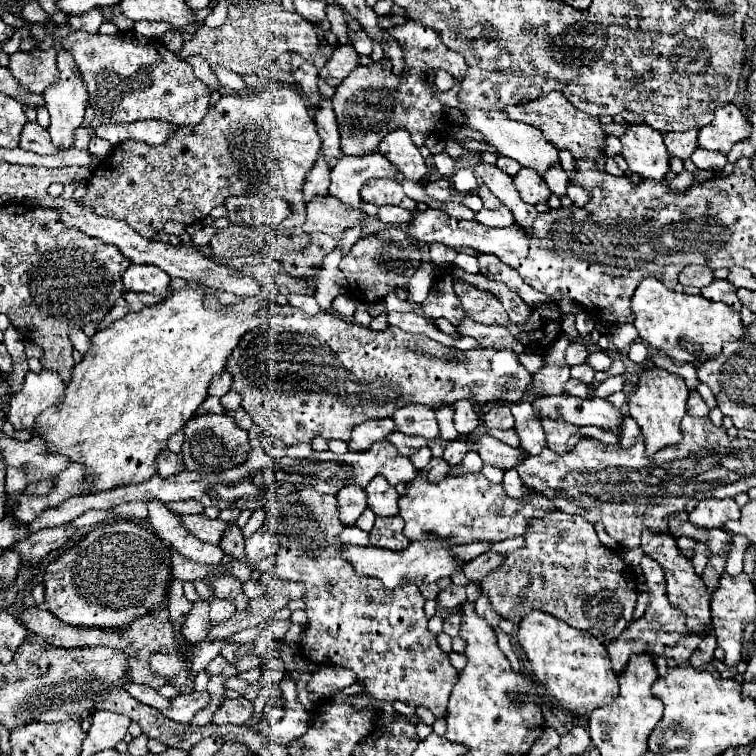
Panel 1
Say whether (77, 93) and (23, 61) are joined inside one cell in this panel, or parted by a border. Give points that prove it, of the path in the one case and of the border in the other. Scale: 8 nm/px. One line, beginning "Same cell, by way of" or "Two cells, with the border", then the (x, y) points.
Two cells, with the border (43, 94), (46, 91), (46, 88), (57, 80), (56, 60), (58, 48)

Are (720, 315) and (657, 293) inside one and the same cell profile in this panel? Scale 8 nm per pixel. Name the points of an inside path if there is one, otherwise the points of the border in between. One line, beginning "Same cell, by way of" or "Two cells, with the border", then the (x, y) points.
Same cell, by way of (699, 329)

